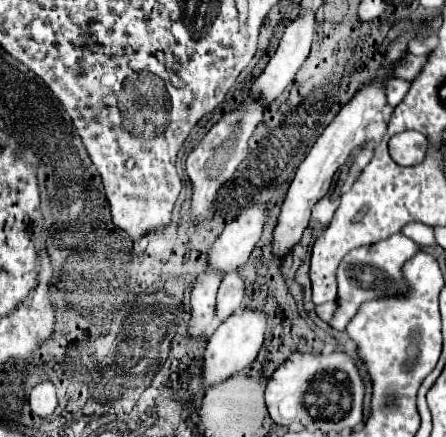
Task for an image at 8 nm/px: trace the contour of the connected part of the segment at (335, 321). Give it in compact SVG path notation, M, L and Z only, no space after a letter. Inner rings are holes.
M401 233L393 235L385 241L379 241L379 243L361 247L361 249L353 249L353 253L349 253L337 269L337 281L339 281L337 303L339 303L339 307L333 315L333 319L329 321L329 325L343 331L347 327L347 323L357 315L357 311L363 303L409 293L409 285L403 277L403 265L419 251L421 251L421 245L417 245L413 239L409 239Z

